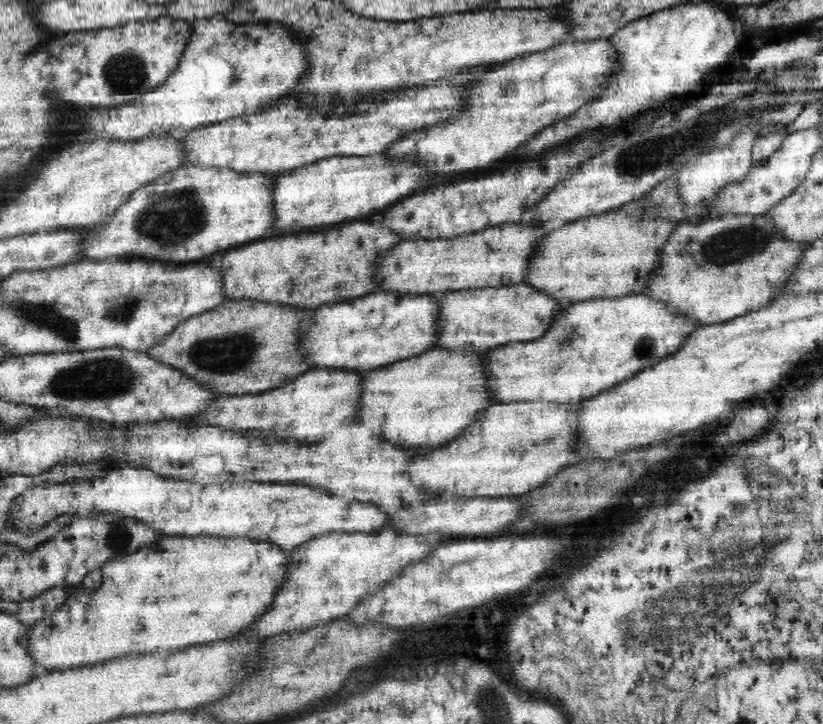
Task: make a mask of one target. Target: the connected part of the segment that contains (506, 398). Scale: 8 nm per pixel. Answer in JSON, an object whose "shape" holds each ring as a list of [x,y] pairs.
{"shape":[[[640,294],[622,298],[592,299],[561,306],[554,316],[548,332],[530,342],[508,342],[490,349],[486,389],[496,402],[520,402],[520,400],[544,400],[544,402],[580,402],[600,394],[638,374],[640,370],[664,361],[664,358],[680,350],[688,336],[700,330],[700,323],[676,313],[672,306],[664,305],[660,299]]]}

